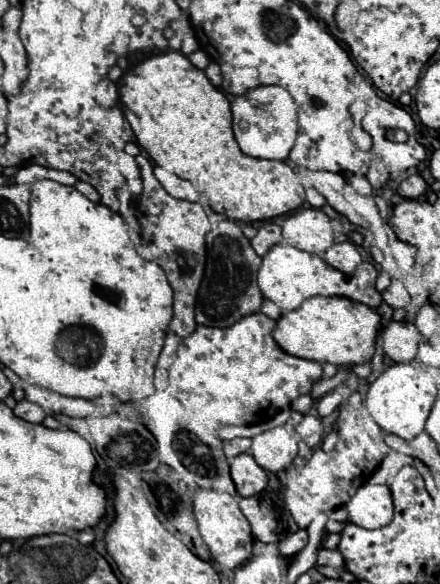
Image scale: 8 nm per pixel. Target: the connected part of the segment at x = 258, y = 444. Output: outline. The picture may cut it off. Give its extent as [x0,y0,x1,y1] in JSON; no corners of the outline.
[250,426,298,472]

